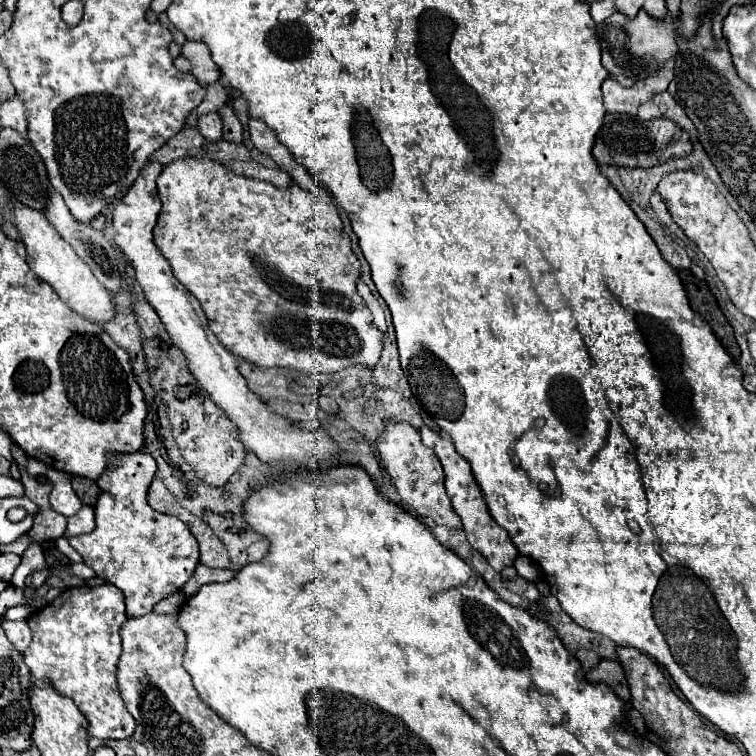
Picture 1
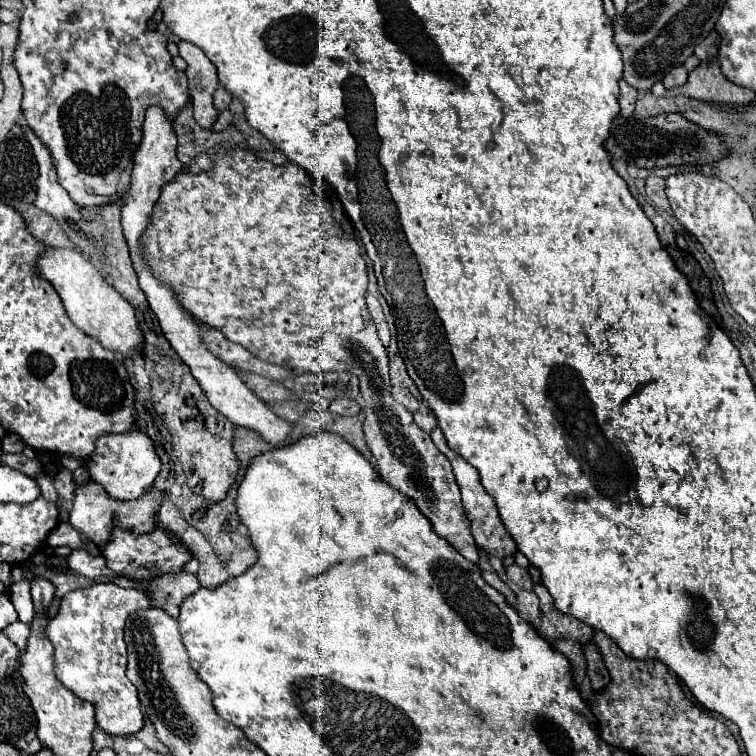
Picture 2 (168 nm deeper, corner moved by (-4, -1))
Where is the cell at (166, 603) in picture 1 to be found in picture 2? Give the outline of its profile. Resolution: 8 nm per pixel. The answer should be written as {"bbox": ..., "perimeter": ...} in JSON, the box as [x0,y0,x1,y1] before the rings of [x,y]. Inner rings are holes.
{"bbox":[45,583,153,735],"perimeter":[[[99,583],[67,593],[61,599],[57,615],[49,619],[45,627],[45,635],[55,649],[53,661],[57,679],[79,699],[93,703],[95,721],[109,735],[135,735],[143,727],[137,689],[125,675],[127,651],[123,643],[123,627],[129,613],[153,606],[141,589]]]}

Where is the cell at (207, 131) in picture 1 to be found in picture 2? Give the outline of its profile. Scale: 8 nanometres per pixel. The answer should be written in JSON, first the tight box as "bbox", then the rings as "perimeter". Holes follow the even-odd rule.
{"bbox":[179,41,219,131],"perimeter":[[[179,41],[179,55],[189,65],[185,75],[189,77],[189,93],[191,93],[195,121],[203,129],[211,131],[213,123],[217,121],[217,111],[213,107],[213,94],[219,87],[217,69],[207,59],[207,55],[189,41]]]}

